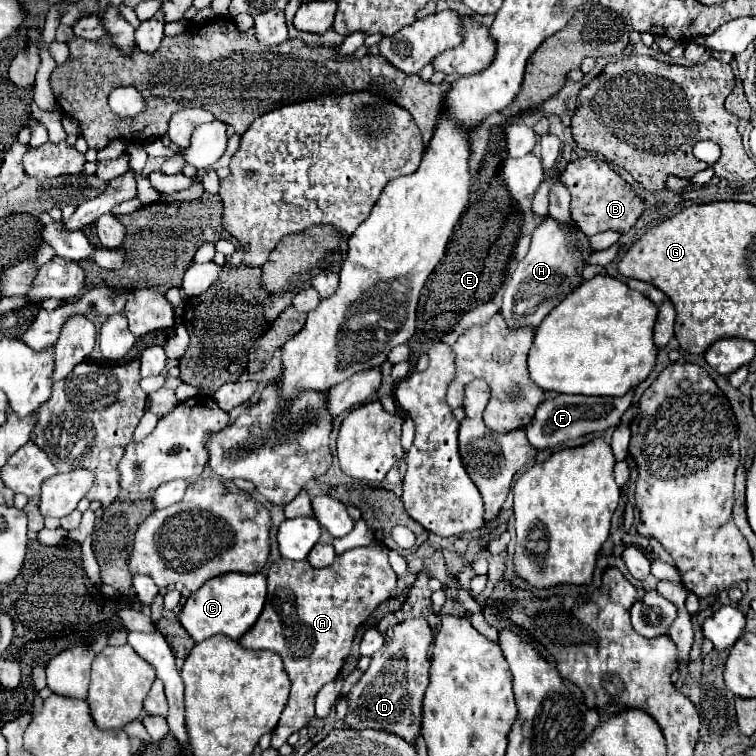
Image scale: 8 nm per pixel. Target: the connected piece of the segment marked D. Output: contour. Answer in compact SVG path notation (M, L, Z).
M423 618L403 620L397 626L389 626L385 632L385 648L373 658L367 672L347 694L347 714L343 718L347 728L353 730L383 730L397 734L409 744L417 744L421 732L421 702L429 682L429 646L433 632Z

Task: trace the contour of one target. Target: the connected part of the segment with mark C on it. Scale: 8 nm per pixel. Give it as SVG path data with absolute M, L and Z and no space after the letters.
M239 572L223 574L219 578L211 578L211 582L205 582L199 588L199 592L193 592L187 598L179 614L179 622L195 642L203 642L215 634L225 634L233 640L239 640L259 618L265 604L265 594L267 594L265 576L259 572L257 574L239 574Z

